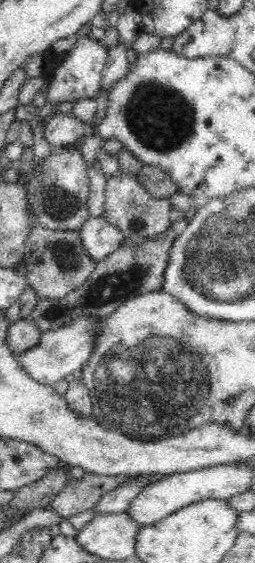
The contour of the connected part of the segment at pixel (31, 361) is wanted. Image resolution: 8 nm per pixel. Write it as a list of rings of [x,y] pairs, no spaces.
[[[82,316],[76,322],[72,322],[71,326],[42,333],[40,342],[36,346],[17,356],[20,367],[26,370],[32,379],[46,385],[54,385],[60,380],[66,380],[68,375],[77,375],[82,370],[82,366],[90,360],[96,348],[96,336],[102,319],[95,316]]]

